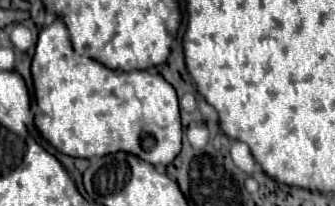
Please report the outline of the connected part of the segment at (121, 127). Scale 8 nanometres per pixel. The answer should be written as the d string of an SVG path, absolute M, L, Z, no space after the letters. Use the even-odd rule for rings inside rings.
M57 18L53 24L39 32L37 50L31 64L33 84L35 84L35 126L43 134L43 138L55 146L59 152L73 156L73 158L91 158L91 156L107 156L113 152L129 152L135 154L153 166L157 164L171 164L175 156L181 152L181 114L179 114L179 100L175 88L157 72L151 74L147 70L111 70L97 60L85 58L71 46L71 36L67 32L67 24L63 18ZM153 134L157 144L153 150L141 150L141 136Z

